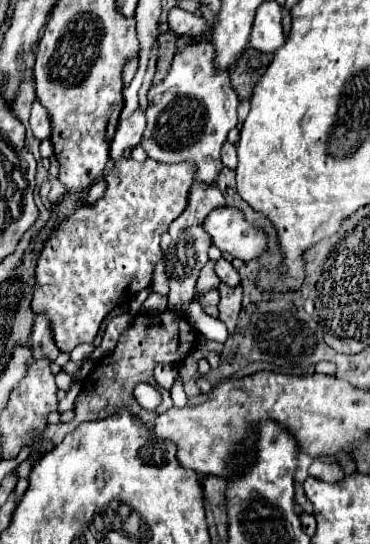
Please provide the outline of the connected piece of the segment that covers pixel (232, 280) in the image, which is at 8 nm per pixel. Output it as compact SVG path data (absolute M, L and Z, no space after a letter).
M218 259L216 261L216 275L220 277L220 281L222 283L226 283L226 285L238 285L240 283L240 275L238 275L238 271L232 267L232 263L228 263L226 259Z

